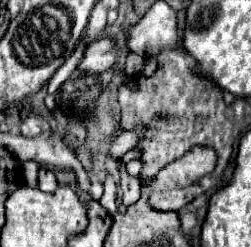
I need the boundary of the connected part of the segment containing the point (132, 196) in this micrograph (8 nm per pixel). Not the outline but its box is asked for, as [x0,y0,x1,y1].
[119,160,141,204]

